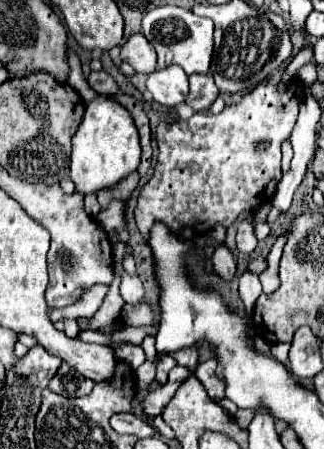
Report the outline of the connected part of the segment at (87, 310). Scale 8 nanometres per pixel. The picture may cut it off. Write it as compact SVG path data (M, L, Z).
M94 284L90 286L82 298L70 306L64 308L52 308L49 316L52 323L66 318L78 319L80 316L94 316L98 312L98 308L102 306L104 298L108 294L108 286L106 284Z

